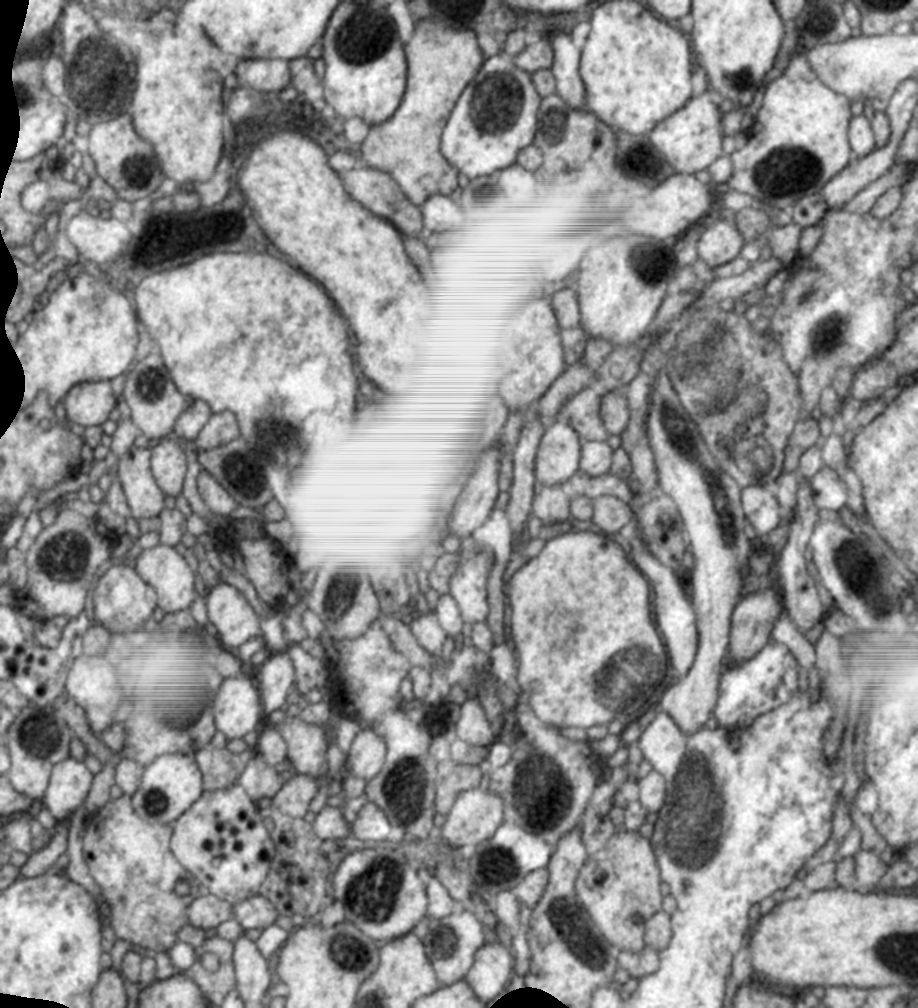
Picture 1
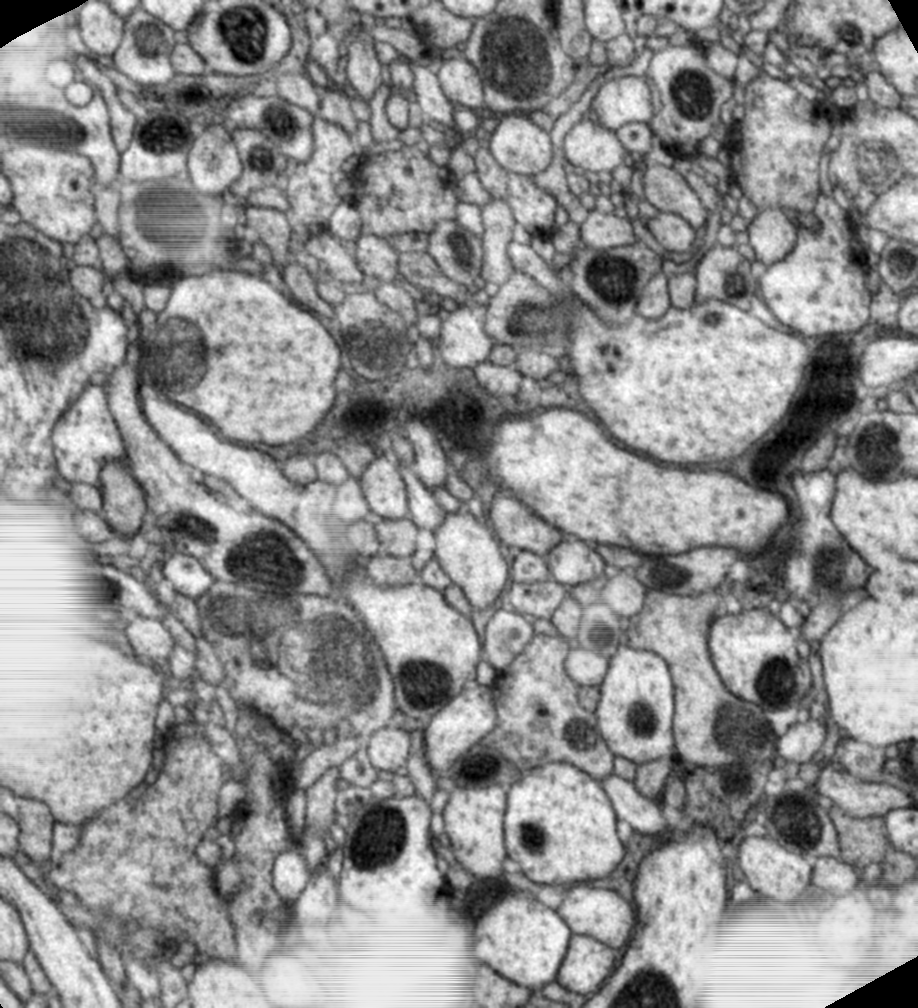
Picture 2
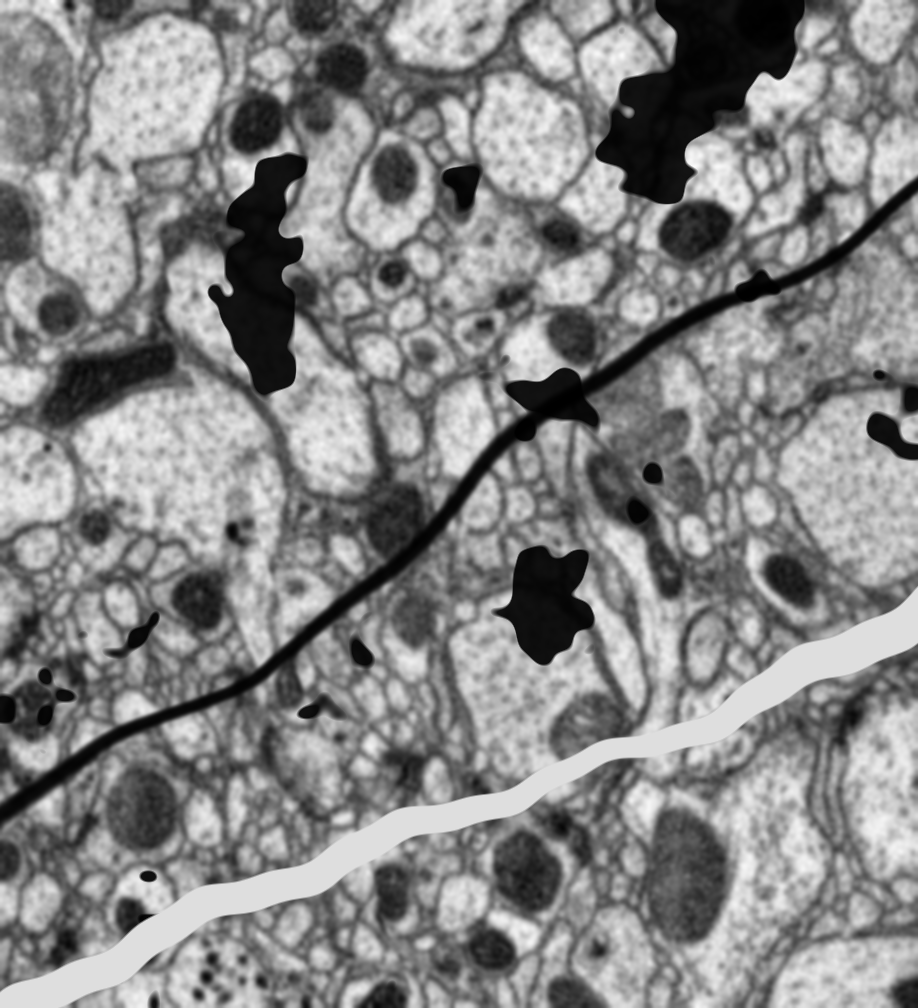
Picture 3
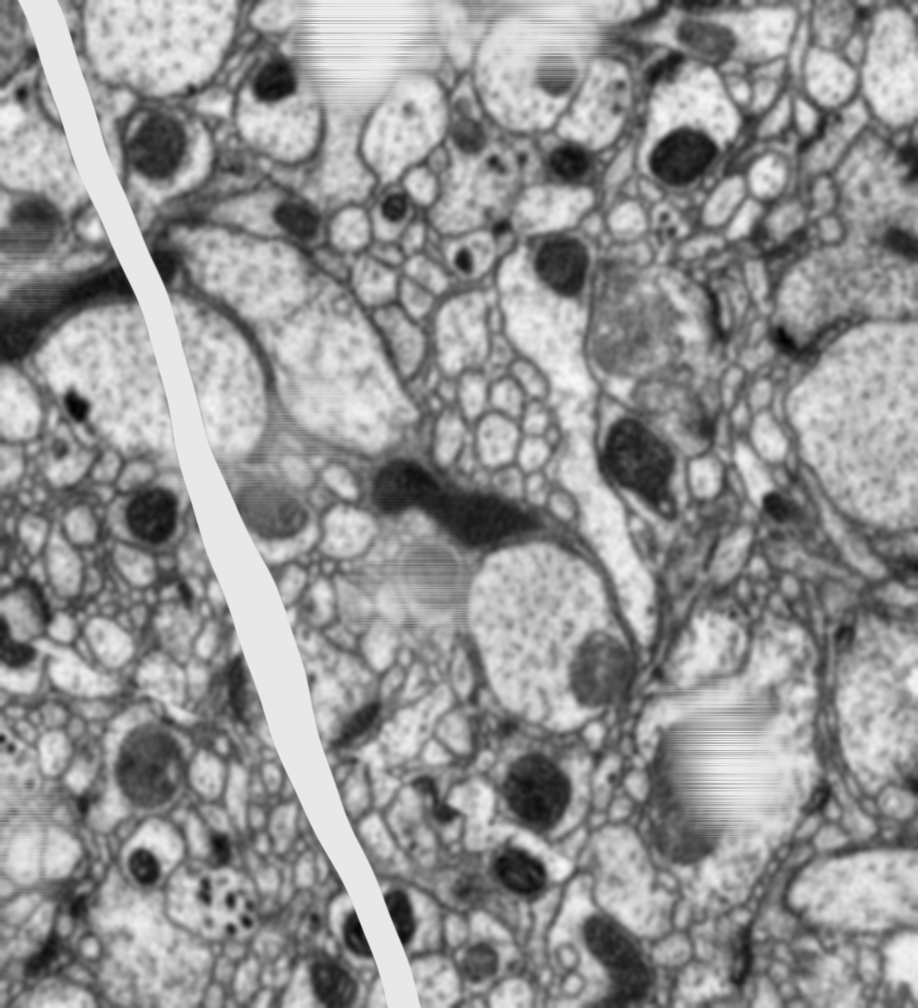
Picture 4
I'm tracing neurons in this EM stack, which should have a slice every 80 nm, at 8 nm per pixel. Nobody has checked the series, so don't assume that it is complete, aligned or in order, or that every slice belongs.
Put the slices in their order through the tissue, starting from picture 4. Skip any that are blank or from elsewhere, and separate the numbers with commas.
4, 2, 3, 1

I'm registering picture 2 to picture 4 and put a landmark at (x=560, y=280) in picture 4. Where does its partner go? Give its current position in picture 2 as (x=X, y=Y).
(x=419, y=664)

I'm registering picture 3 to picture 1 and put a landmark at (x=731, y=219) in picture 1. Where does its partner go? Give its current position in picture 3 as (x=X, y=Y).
(x=650, y=281)

